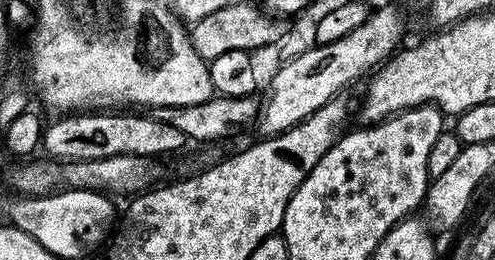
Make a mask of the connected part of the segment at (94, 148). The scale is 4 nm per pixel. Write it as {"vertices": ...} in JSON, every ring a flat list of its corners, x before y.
{"vertices":[[71,112,66,116,59,116,55,123,48,125,43,132,42,149,47,149,46,157,58,163,84,162,85,160,101,160,109,156,137,156,154,160,158,154,171,154,185,145,185,139,173,124,161,124,153,116,138,118,135,112]]}

